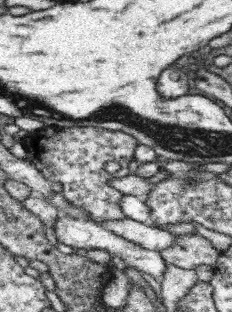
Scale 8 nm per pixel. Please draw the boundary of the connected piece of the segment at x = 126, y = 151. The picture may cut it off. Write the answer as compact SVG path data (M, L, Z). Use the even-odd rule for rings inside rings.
M48 125L42 131L25 134L24 147L28 152L26 160L34 165L46 179L52 183L63 185L63 195L68 202L76 208L82 208L95 221L106 219L124 219L124 213L119 202L123 197L109 182L114 178L130 175L128 163L134 160L137 140L132 135L121 130L112 130L102 125L74 125L73 127L60 128ZM109 162L116 162L120 170L114 174L108 173L105 166Z

